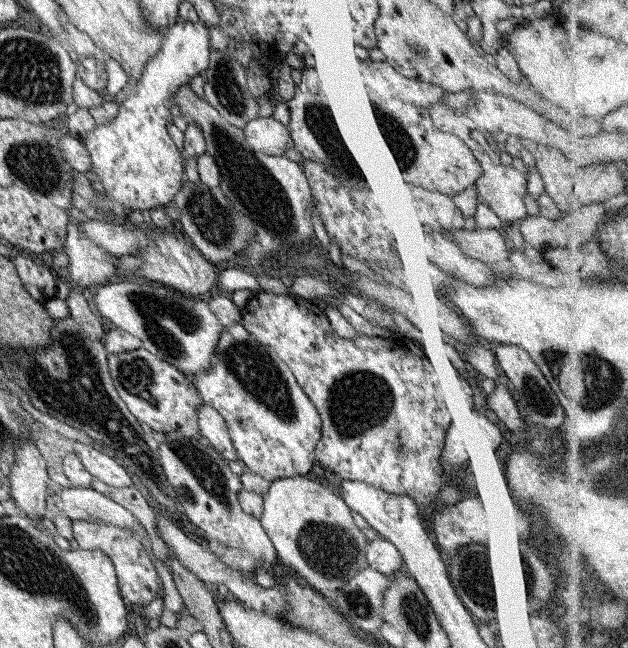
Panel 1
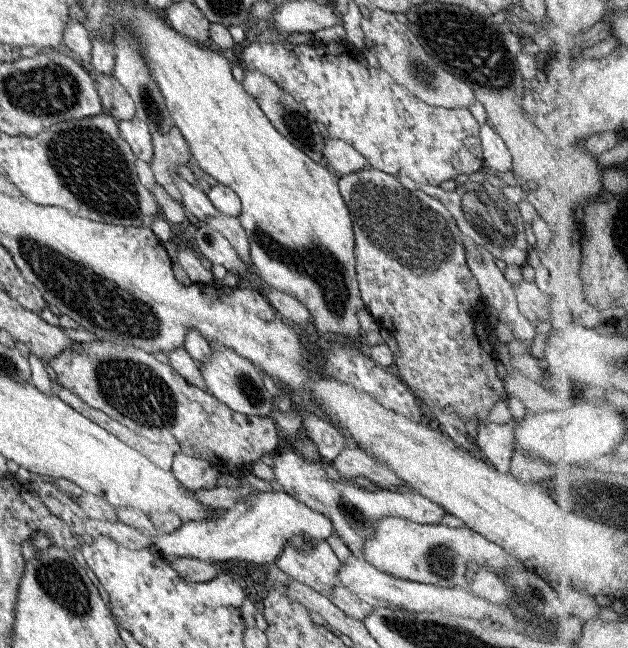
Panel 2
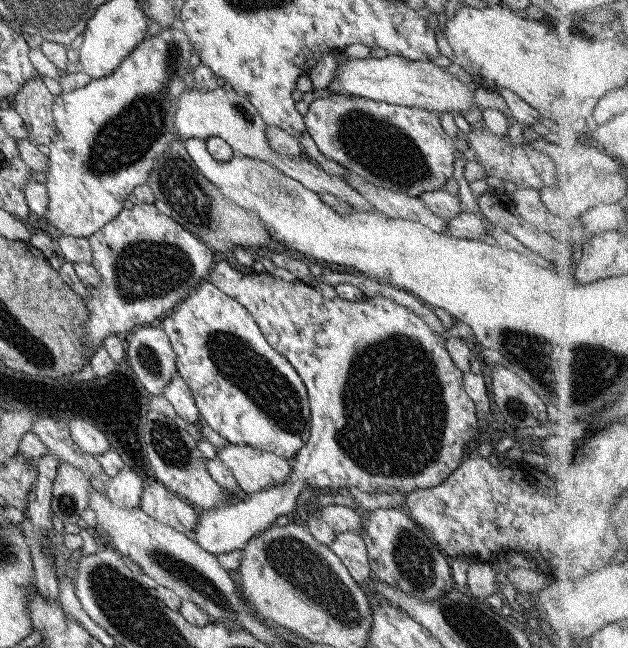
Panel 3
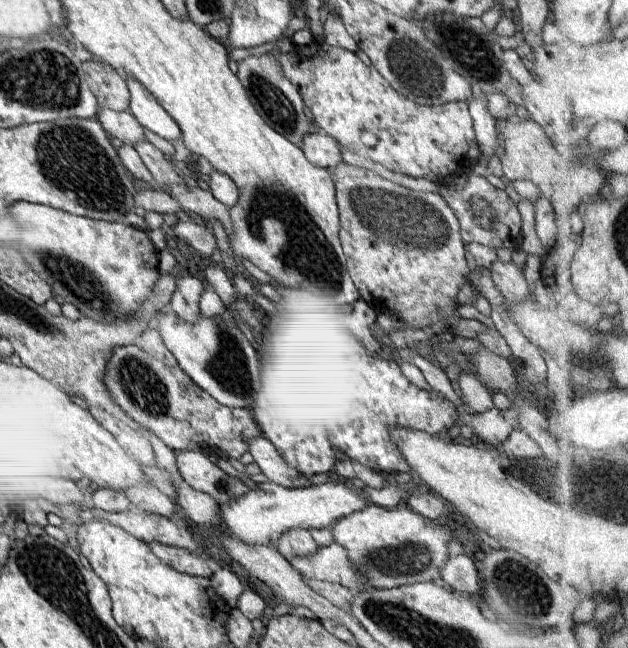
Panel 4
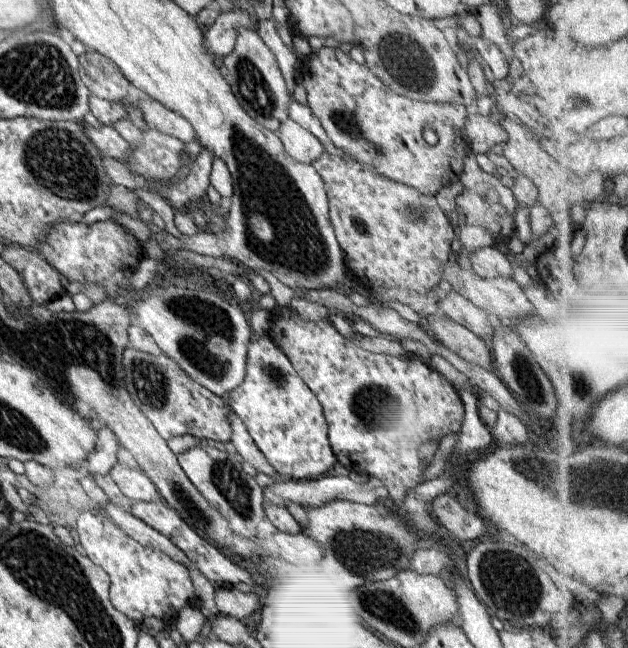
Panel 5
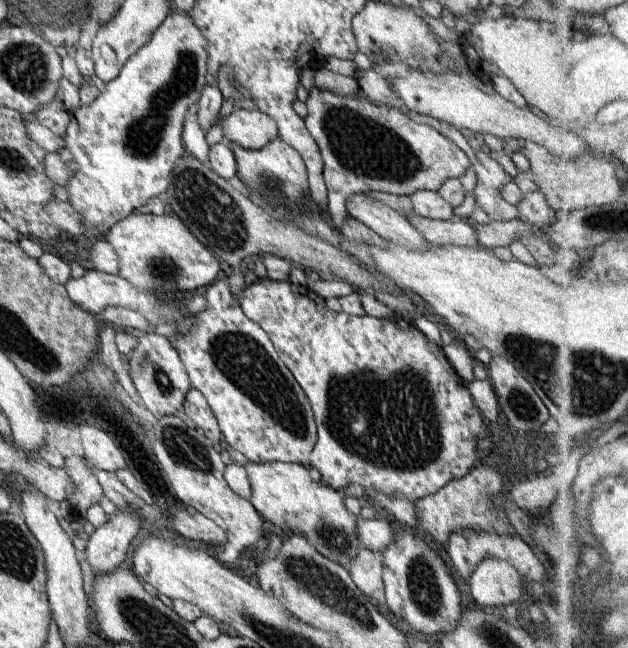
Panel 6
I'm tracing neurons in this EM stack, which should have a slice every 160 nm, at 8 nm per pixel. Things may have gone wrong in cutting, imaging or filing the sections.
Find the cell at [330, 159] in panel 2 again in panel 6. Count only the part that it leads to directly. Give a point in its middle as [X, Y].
[253, 130]

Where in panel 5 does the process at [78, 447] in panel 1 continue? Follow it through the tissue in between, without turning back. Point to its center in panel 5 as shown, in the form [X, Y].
[137, 486]

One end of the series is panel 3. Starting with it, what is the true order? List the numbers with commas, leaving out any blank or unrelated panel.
3, 6, 1, 5, 4, 2

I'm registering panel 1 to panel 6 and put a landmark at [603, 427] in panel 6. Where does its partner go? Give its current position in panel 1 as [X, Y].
[613, 424]

